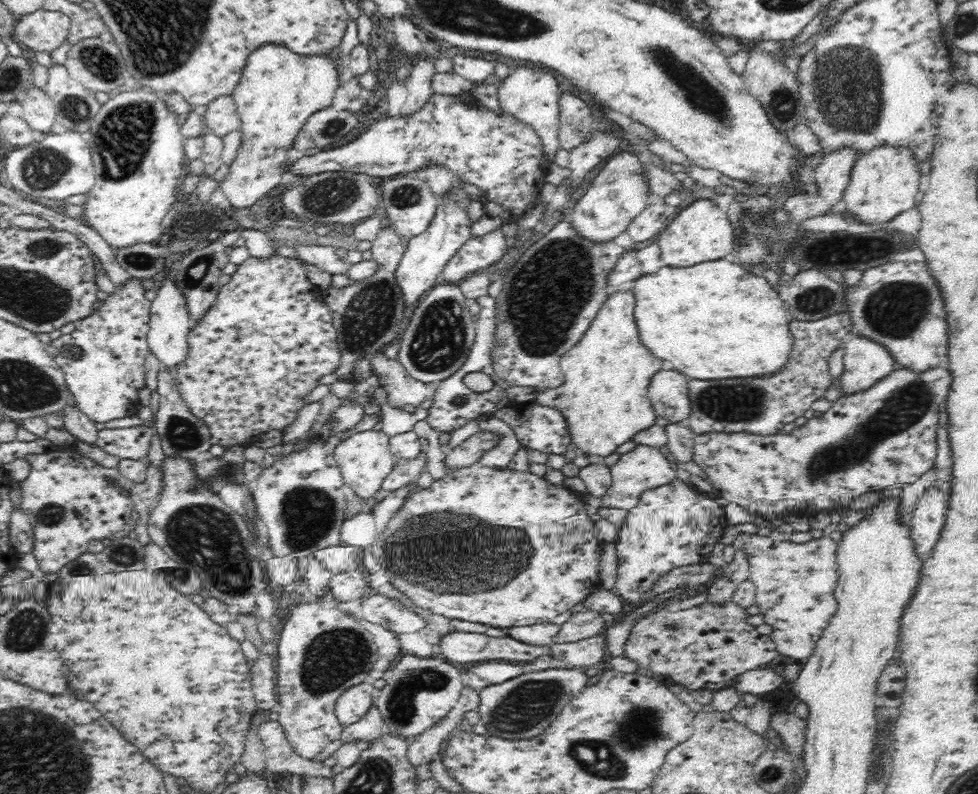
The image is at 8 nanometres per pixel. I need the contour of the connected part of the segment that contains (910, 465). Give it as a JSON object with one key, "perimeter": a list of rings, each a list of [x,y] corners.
{"perimeter":[[[944,366],[930,368],[926,372],[912,372],[908,368],[896,368],[888,376],[879,380],[868,390],[860,390],[856,394],[842,396],[839,400],[831,404],[831,407],[822,413],[821,417],[813,417],[799,427],[793,429],[789,434],[776,433],[773,435],[756,435],[749,432],[707,432],[695,435],[693,446],[693,461],[698,464],[708,475],[709,482],[717,488],[721,496],[740,508],[744,508],[750,514],[756,514],[765,518],[766,521],[777,518],[778,514],[789,513],[790,515],[799,514],[804,510],[816,510],[821,513],[827,512],[832,508],[843,508],[866,492],[876,492],[888,488],[892,484],[912,484],[916,482],[927,470],[935,466],[937,456],[937,428],[938,428],[938,408],[944,406],[948,400],[949,386],[952,382],[951,371]]]}

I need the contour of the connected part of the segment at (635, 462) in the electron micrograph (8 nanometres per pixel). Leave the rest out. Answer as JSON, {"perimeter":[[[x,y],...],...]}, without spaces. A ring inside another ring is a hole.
{"perimeter":[[[638,445],[632,451],[621,454],[619,460],[611,466],[612,484],[607,493],[602,497],[602,507],[622,508],[629,511],[634,508],[646,490],[660,488],[664,484],[670,484],[677,478],[676,471],[671,462],[660,452],[659,448]]]}

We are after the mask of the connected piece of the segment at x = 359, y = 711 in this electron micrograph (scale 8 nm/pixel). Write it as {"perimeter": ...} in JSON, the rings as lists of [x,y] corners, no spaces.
{"perimeter":[[[362,683],[342,692],[335,704],[335,713],[338,721],[344,728],[351,727],[354,723],[364,718],[364,715],[377,695],[373,684]]]}

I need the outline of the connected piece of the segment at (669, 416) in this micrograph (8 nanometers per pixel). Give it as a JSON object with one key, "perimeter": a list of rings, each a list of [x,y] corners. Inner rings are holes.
{"perimeter":[[[660,370],[654,374],[647,395],[657,416],[672,423],[684,423],[690,414],[688,378],[674,370]]]}

